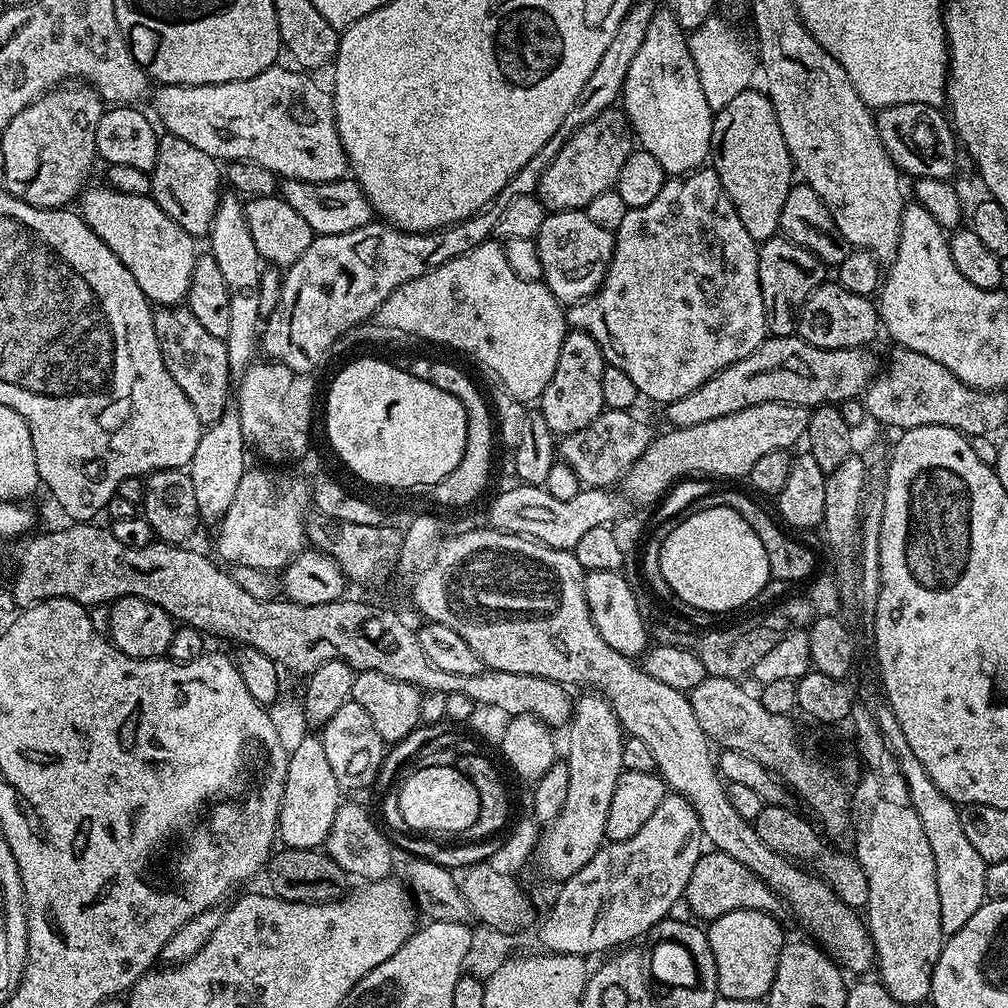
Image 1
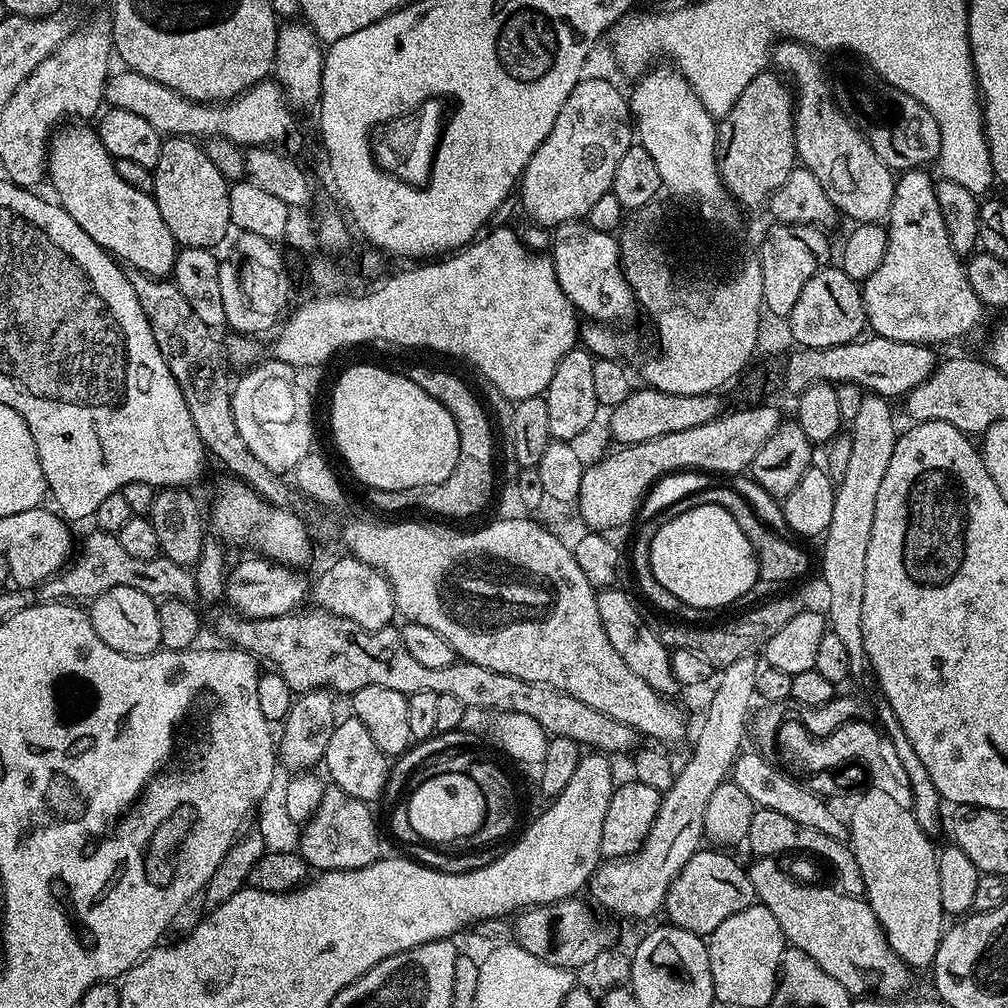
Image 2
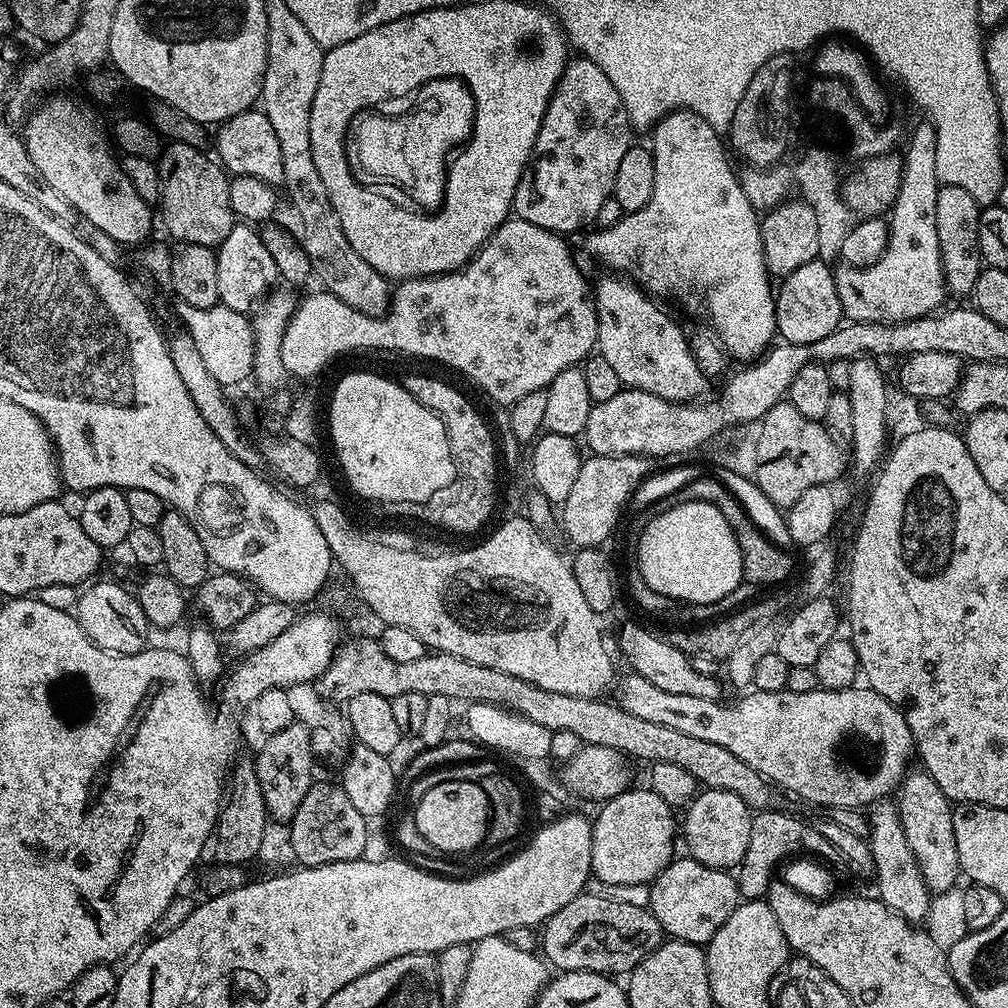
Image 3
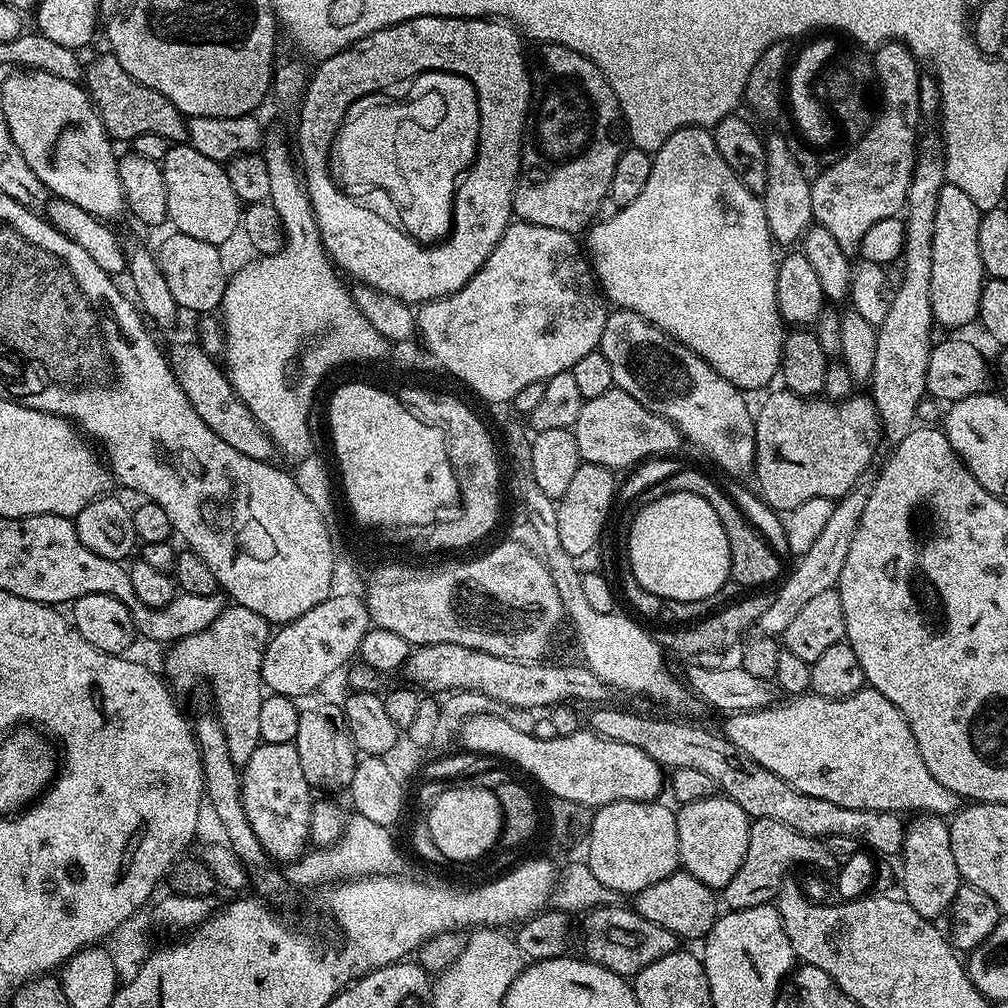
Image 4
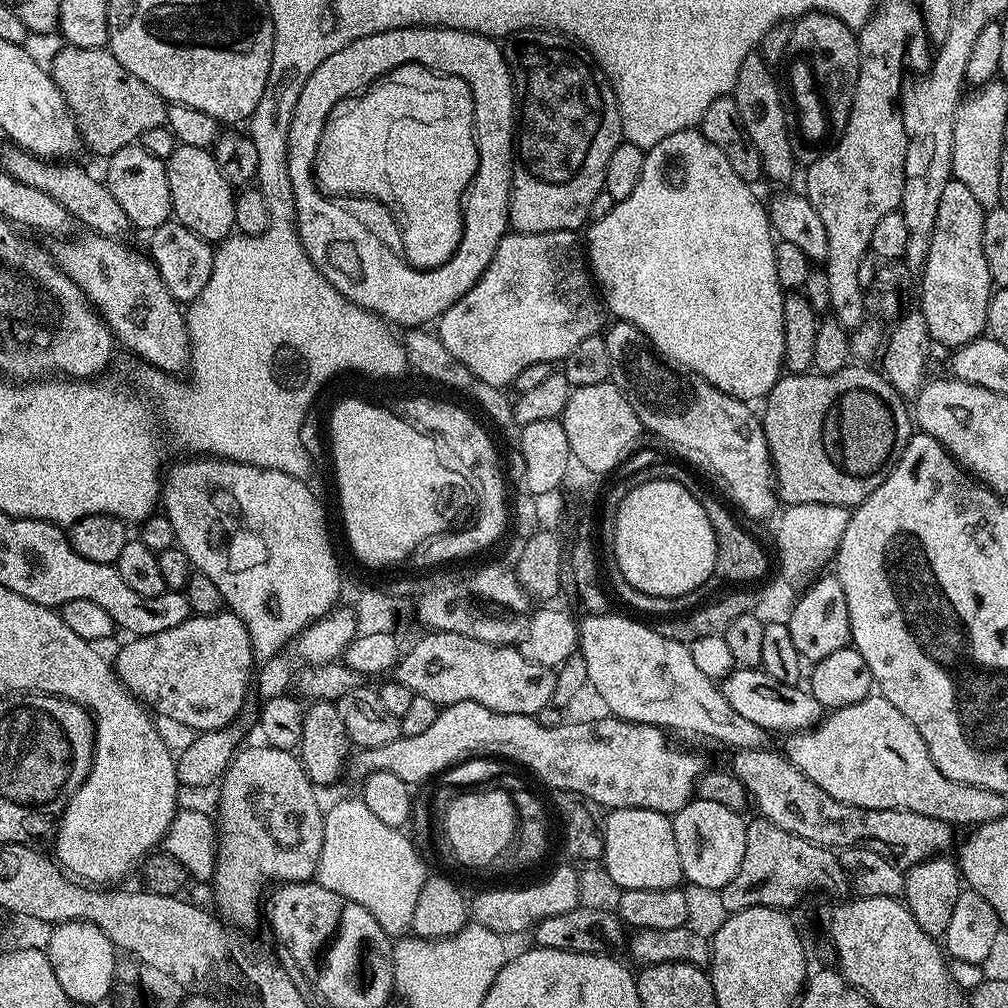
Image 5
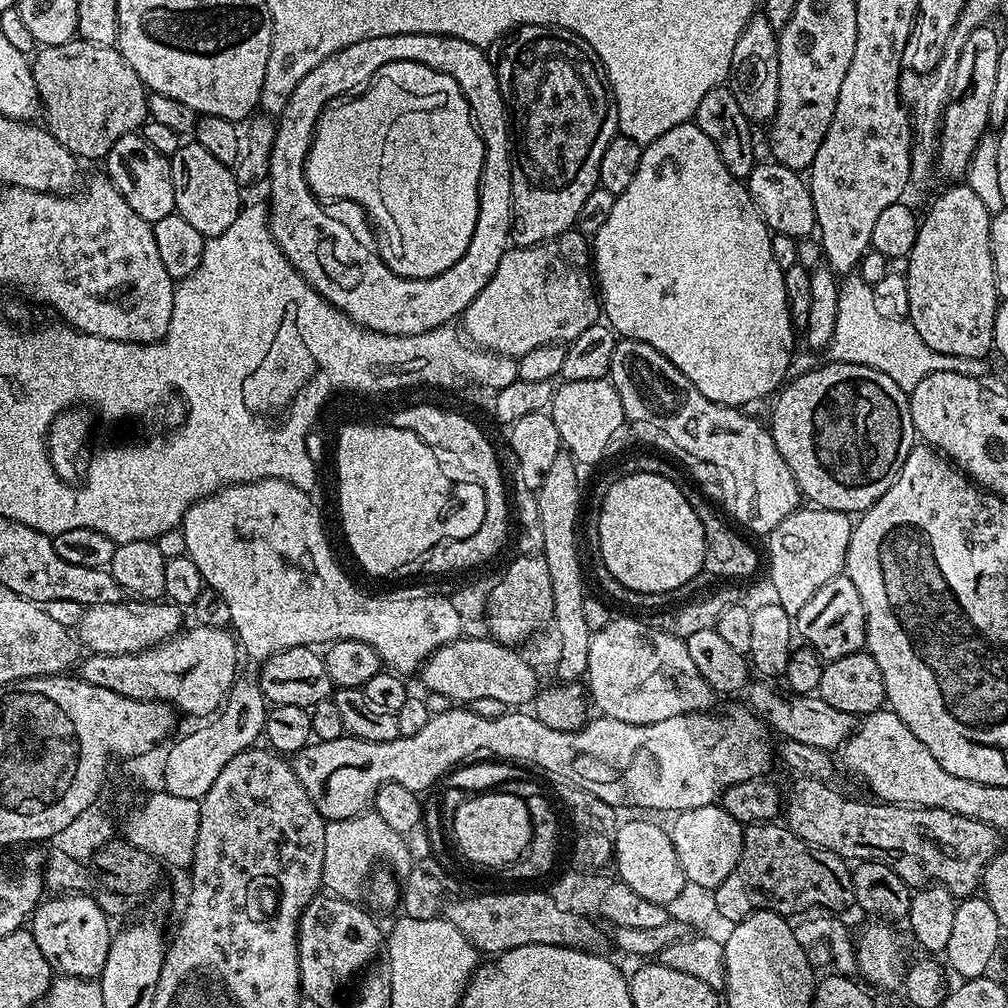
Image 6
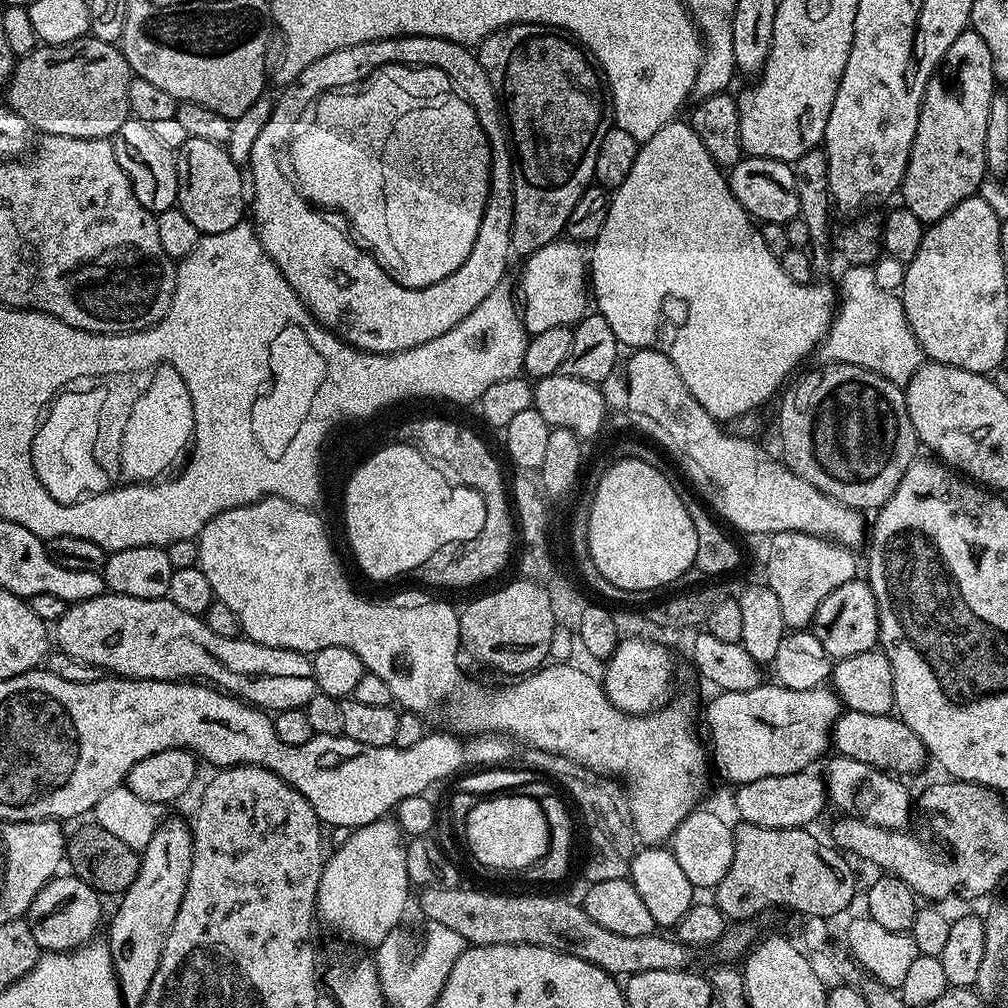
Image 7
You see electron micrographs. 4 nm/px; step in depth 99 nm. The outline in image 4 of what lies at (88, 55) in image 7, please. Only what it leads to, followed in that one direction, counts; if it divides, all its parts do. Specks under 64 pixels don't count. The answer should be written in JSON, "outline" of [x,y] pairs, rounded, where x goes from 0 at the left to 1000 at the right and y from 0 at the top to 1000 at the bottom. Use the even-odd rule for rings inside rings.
{"outline":[[[104,54],[91,64],[86,64],[85,90],[112,140],[130,141],[137,137],[137,133],[157,133],[171,143],[182,143],[187,138],[187,121],[183,112],[175,108],[169,97],[125,73],[113,55]]]}

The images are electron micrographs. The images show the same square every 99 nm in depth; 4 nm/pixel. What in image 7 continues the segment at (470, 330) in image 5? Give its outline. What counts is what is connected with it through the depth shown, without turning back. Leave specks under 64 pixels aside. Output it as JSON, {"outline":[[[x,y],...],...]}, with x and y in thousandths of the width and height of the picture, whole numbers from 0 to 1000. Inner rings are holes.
{"outline":[[[557,236],[538,244],[530,252],[519,259],[520,267],[516,270],[516,286],[514,282],[514,298],[518,303],[520,325],[526,331],[538,331],[538,327],[546,327],[549,323],[559,325],[569,323],[585,310],[585,270],[581,265],[581,250],[570,238]]]}

